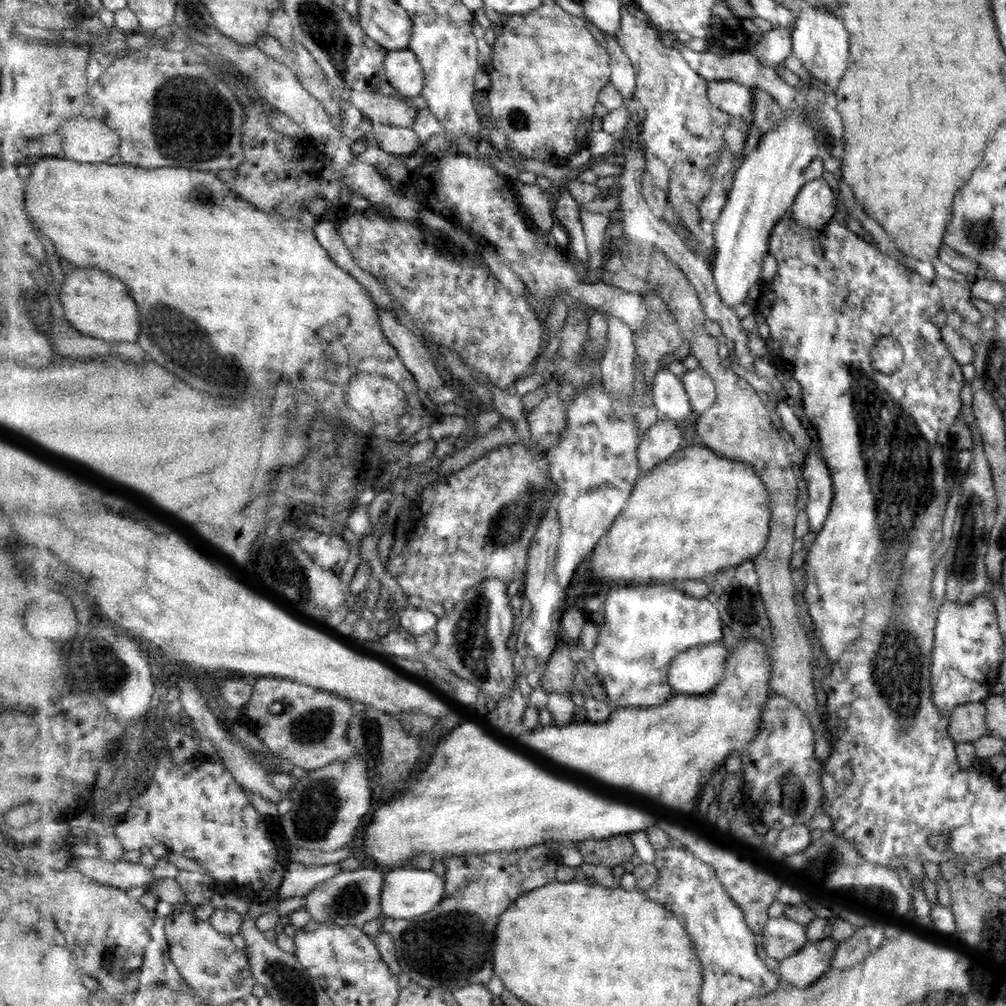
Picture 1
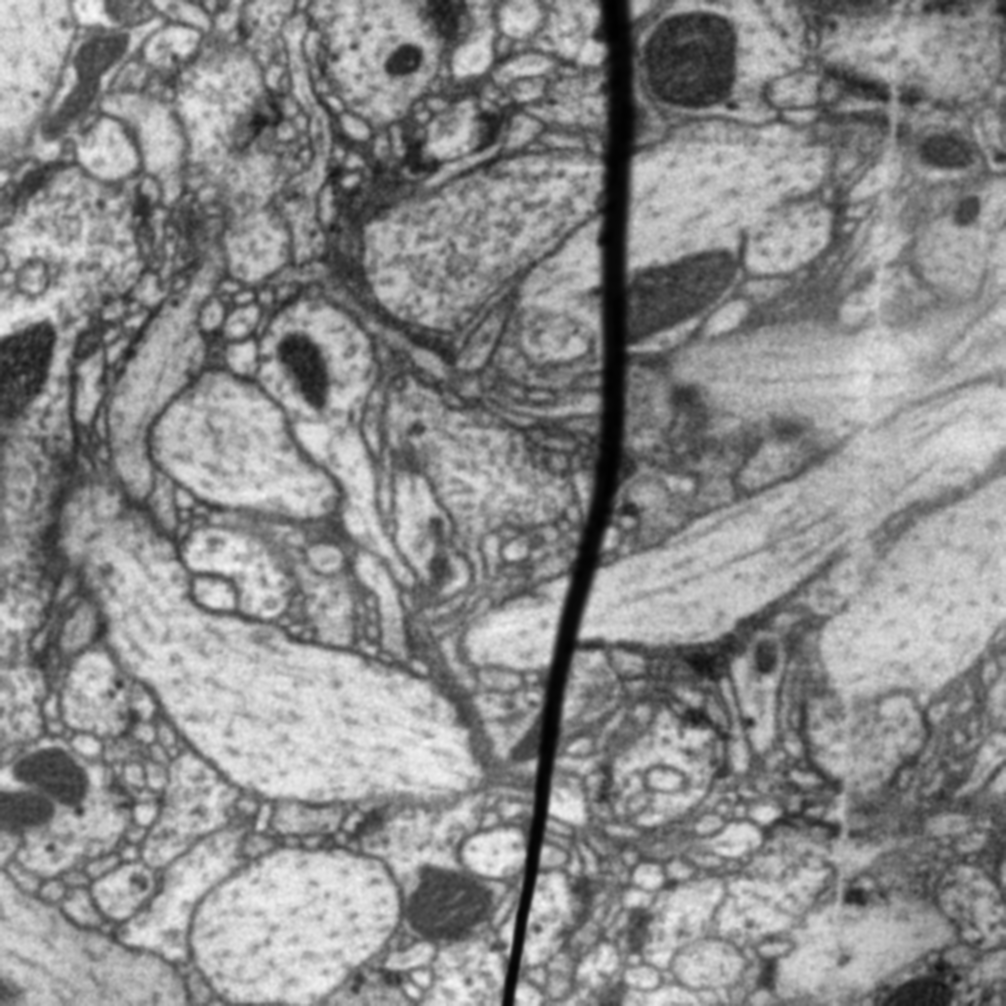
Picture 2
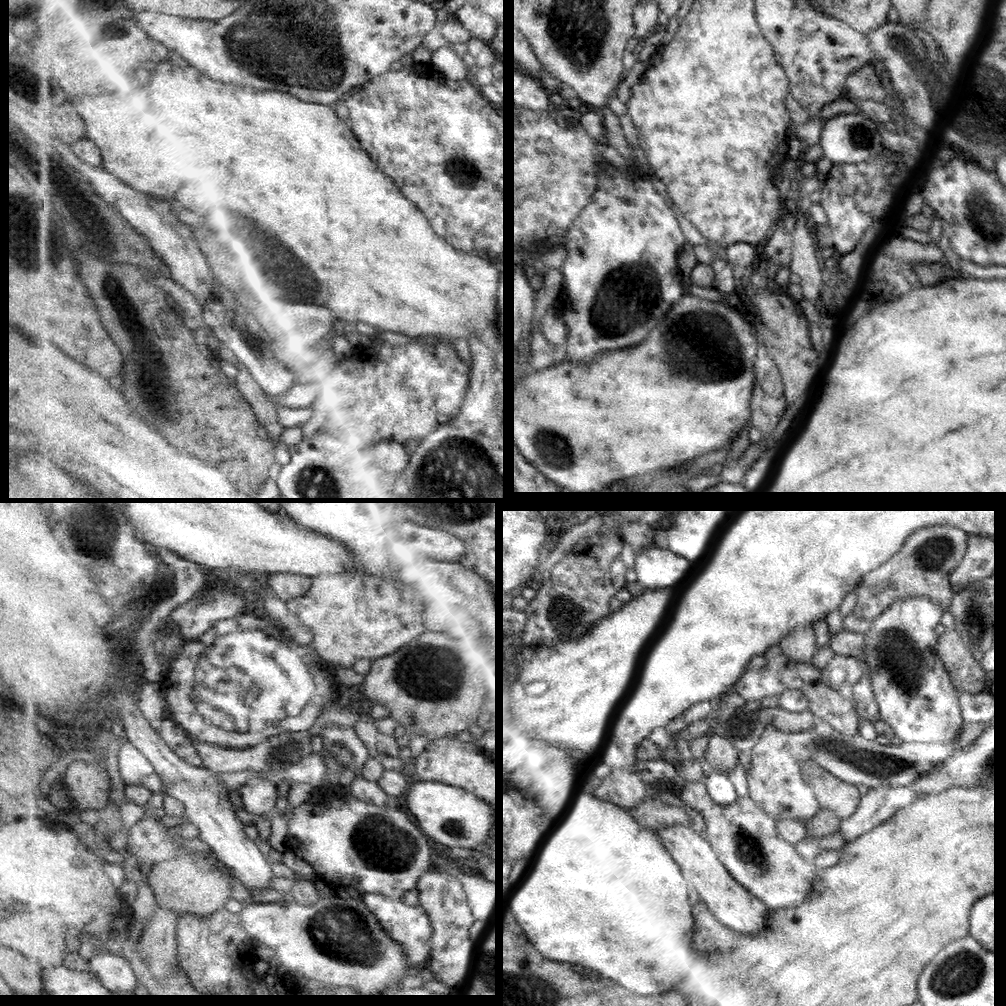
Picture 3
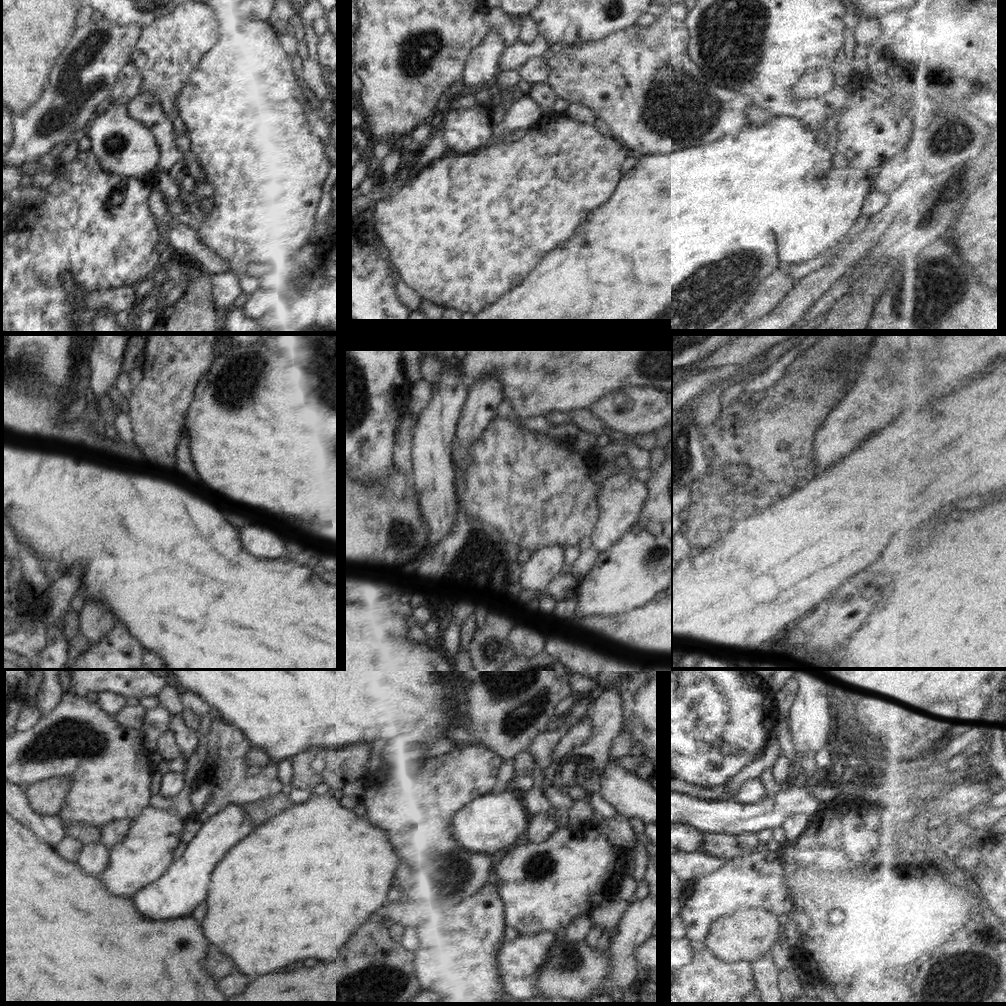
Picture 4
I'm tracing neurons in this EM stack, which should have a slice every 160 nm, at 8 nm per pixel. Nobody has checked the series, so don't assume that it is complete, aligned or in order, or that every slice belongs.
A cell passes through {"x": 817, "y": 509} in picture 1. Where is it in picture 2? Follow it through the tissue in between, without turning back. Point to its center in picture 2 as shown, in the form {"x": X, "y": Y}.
{"x": 88, "y": 389}

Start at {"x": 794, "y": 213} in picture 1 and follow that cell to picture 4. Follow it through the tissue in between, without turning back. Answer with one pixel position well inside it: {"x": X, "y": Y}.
{"x": 124, "y": 146}

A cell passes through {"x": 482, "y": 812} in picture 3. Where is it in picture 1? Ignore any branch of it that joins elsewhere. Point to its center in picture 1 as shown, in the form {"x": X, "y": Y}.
{"x": 407, "y": 893}

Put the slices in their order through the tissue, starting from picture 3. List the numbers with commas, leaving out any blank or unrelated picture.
3, 4, 2, 1

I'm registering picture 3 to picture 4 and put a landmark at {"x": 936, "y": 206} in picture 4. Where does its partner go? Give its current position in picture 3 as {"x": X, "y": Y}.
{"x": 20, "y": 143}

